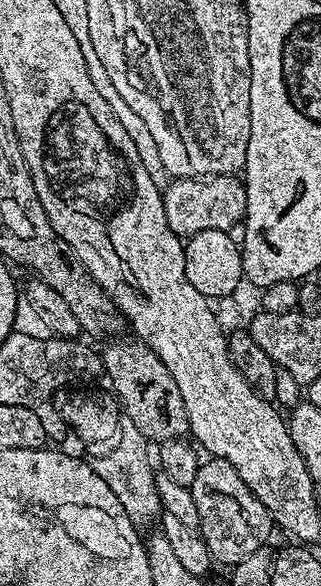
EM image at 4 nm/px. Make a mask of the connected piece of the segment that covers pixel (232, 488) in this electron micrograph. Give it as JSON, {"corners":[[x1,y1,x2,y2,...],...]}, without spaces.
{"corners":[[210,457,202,461,200,470,196,473,190,490,192,492,192,499,195,500,196,508,194,513,196,517,199,516,200,518,197,528,205,542,205,546,209,550,210,559,216,563,218,561,221,564,227,565,227,568,241,563,243,559,246,559,251,554,258,553,258,550,262,547,260,546,261,542,265,541,271,530,275,528,273,518,267,512,262,502,243,483,241,477,235,472,234,466,228,464,222,458]]}

